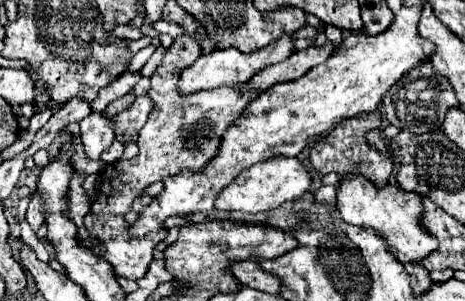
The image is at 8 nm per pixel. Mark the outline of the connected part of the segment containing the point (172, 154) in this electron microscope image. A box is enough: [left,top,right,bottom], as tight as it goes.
[85,35,263,279]

